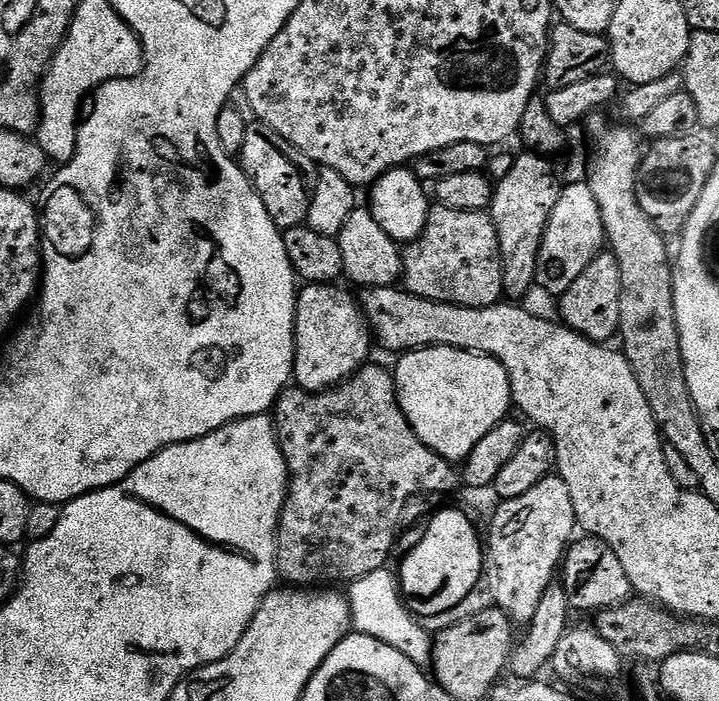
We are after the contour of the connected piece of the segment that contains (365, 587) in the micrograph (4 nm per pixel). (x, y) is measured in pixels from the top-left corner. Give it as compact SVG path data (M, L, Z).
M383 568L351 583L348 597L353 627L355 631L362 632L368 637L386 642L388 646L393 646L420 667L425 667L432 661L433 637L407 609L401 598L397 579L388 571L389 569Z

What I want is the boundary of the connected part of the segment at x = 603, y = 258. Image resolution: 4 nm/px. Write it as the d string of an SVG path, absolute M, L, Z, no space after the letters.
M602 250L578 274L574 286L558 297L560 304L559 323L563 324L569 332L577 332L595 344L607 345L608 340L617 335L620 330L620 315L618 314L618 298L622 294L622 274L618 270L618 258L610 250Z

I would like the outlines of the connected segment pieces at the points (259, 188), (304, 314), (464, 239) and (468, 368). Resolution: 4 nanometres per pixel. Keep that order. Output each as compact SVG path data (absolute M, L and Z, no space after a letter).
M252 122L246 130L246 142L242 142L238 163L247 174L258 198L262 198L266 214L270 214L277 228L298 228L307 221L312 201L310 189L313 187L318 168L310 158L306 158L306 154L302 154L302 150L290 146L290 142L286 142L282 134L270 130L270 126Z
M304 284L296 293L296 353L292 378L295 387L304 392L326 392L337 388L369 363L371 356L368 355L374 349L374 337L364 323L357 297L340 287L336 284Z
M429 207L426 226L419 240L402 252L402 284L418 298L467 308L488 308L504 296L502 258L498 230L491 215Z
M417 348L414 352L405 352L399 357L400 360L394 367L394 375L396 377L396 393L398 394L398 402L402 406L402 410L406 414L406 418L410 422L410 426L414 430L414 434L418 434L418 438L430 450L434 450L444 460L453 462L467 461L468 456L474 450L474 446L478 446L478 442L482 442L482 438L486 438L486 434L490 434L490 430L494 430L494 426L498 426L509 415L508 408L513 407L512 391L510 390L510 378L506 374L506 370L494 358L482 356L478 352L463 352L457 348Z

